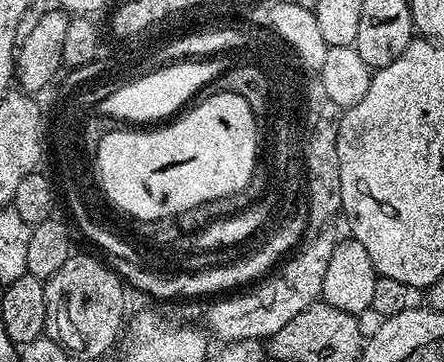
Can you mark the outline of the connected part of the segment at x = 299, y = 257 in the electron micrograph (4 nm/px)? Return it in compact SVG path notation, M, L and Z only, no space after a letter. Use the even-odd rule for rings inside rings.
M328 236L305 239L295 252L259 280L247 285L243 290L233 291L230 298L213 299L213 304L204 312L203 327L213 337L216 335L218 339L224 340L220 342L225 345L241 340L271 340L274 334L278 334L278 330L282 330L282 326L286 326L286 322L294 322L297 314L302 314L302 310L323 297L322 282L326 279L326 265L330 262L330 254L334 254L336 246L337 241Z

